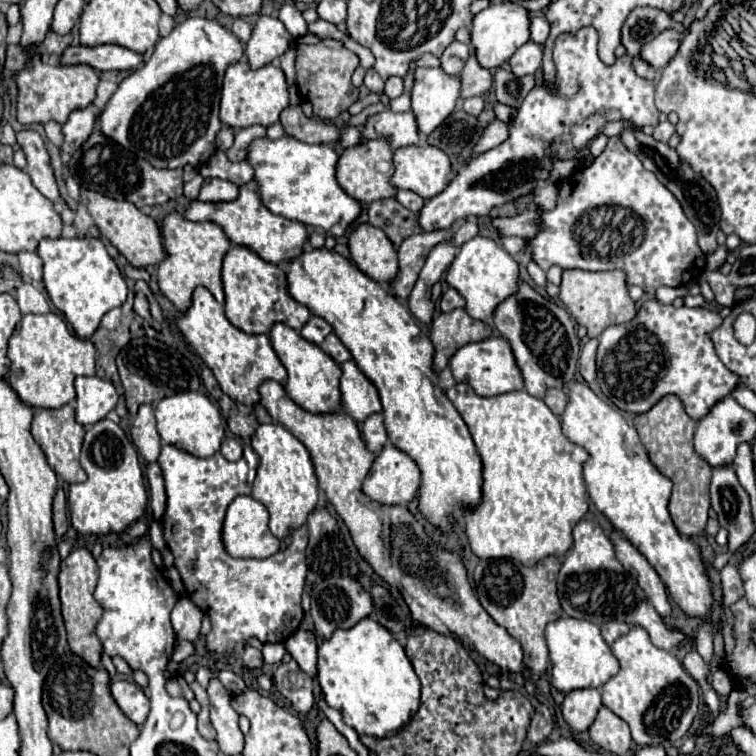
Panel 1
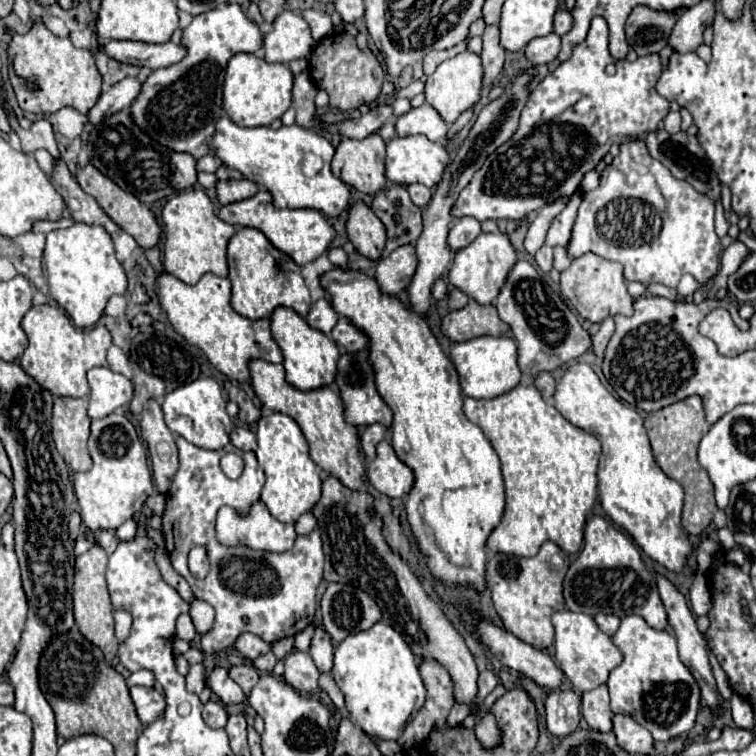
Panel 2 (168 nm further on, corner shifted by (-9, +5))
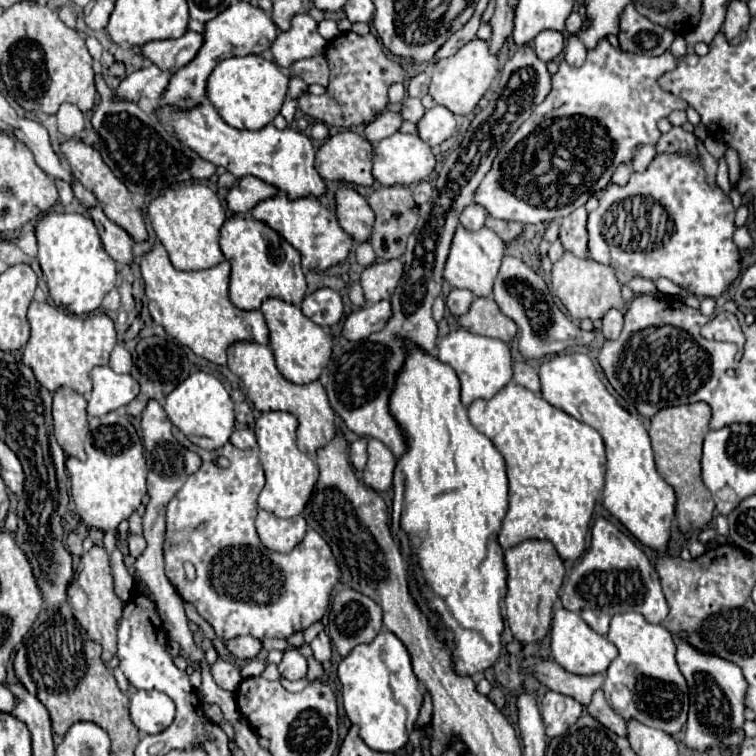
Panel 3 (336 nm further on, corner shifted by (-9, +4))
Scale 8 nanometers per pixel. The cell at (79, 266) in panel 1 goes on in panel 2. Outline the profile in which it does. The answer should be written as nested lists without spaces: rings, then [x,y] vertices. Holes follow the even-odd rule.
[[[75,223],[67,229],[49,231],[43,251],[43,265],[47,269],[51,297],[81,329],[95,325],[103,315],[109,297],[123,295],[127,289],[127,277],[121,263],[115,259],[111,235],[99,225]]]

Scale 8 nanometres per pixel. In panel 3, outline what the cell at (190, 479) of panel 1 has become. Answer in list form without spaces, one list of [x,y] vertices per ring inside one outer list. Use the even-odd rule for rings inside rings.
[[[175,430],[173,434],[185,448],[201,456],[199,470],[185,480],[181,490],[171,498],[167,506],[167,532],[163,544],[165,574],[177,588],[179,596],[183,600],[189,600],[197,608],[197,612],[213,626],[217,638],[221,640],[231,640],[243,634],[255,636],[259,640],[289,638],[295,632],[303,632],[313,622],[319,622],[327,610],[329,594],[339,582],[339,568],[329,544],[315,530],[309,528],[303,542],[297,544],[291,552],[281,554],[267,550],[261,544],[253,524],[257,516],[257,496],[265,486],[265,476],[257,452],[239,450],[231,444],[209,452],[191,444],[179,430]],[[219,456],[229,458],[229,468],[217,466]],[[185,562],[191,562],[197,570],[197,578],[193,582],[185,578]]]

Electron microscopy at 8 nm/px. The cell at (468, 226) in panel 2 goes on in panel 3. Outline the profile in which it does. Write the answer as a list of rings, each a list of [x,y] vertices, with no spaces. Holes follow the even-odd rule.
[[[471,204],[471,206],[467,206],[467,210],[463,210],[463,214],[459,216],[459,222],[461,222],[461,226],[465,230],[475,232],[475,230],[481,230],[485,226],[485,216],[487,214],[485,214],[485,210],[481,206]]]

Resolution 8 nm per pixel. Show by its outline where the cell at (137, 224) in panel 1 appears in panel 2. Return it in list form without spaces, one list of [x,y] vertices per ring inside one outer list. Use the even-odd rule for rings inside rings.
[[[87,163],[85,167],[77,169],[77,181],[81,185],[81,189],[89,195],[93,195],[97,199],[97,203],[101,205],[101,209],[129,235],[133,235],[133,239],[139,243],[139,247],[143,249],[151,249],[159,243],[159,235],[161,235],[161,229],[155,221],[155,215],[151,213],[151,209],[147,205],[143,205],[135,195],[119,189],[119,185],[115,185],[109,177],[103,177],[103,173],[99,173],[99,169],[95,169],[91,163]]]

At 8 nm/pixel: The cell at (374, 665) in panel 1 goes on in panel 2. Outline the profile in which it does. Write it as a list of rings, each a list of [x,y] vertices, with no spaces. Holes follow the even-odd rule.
[[[385,623],[349,635],[335,649],[333,677],[345,697],[351,719],[373,739],[397,741],[417,703],[423,705],[425,685],[405,639]]]

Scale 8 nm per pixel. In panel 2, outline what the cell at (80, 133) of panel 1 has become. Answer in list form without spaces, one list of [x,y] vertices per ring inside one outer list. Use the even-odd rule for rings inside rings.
[[[125,77],[123,81],[115,83],[107,93],[103,93],[99,97],[99,101],[89,109],[89,121],[93,125],[101,123],[105,117],[121,111],[121,109],[129,109],[131,101],[135,101],[135,97],[139,95],[143,81],[137,77]]]

